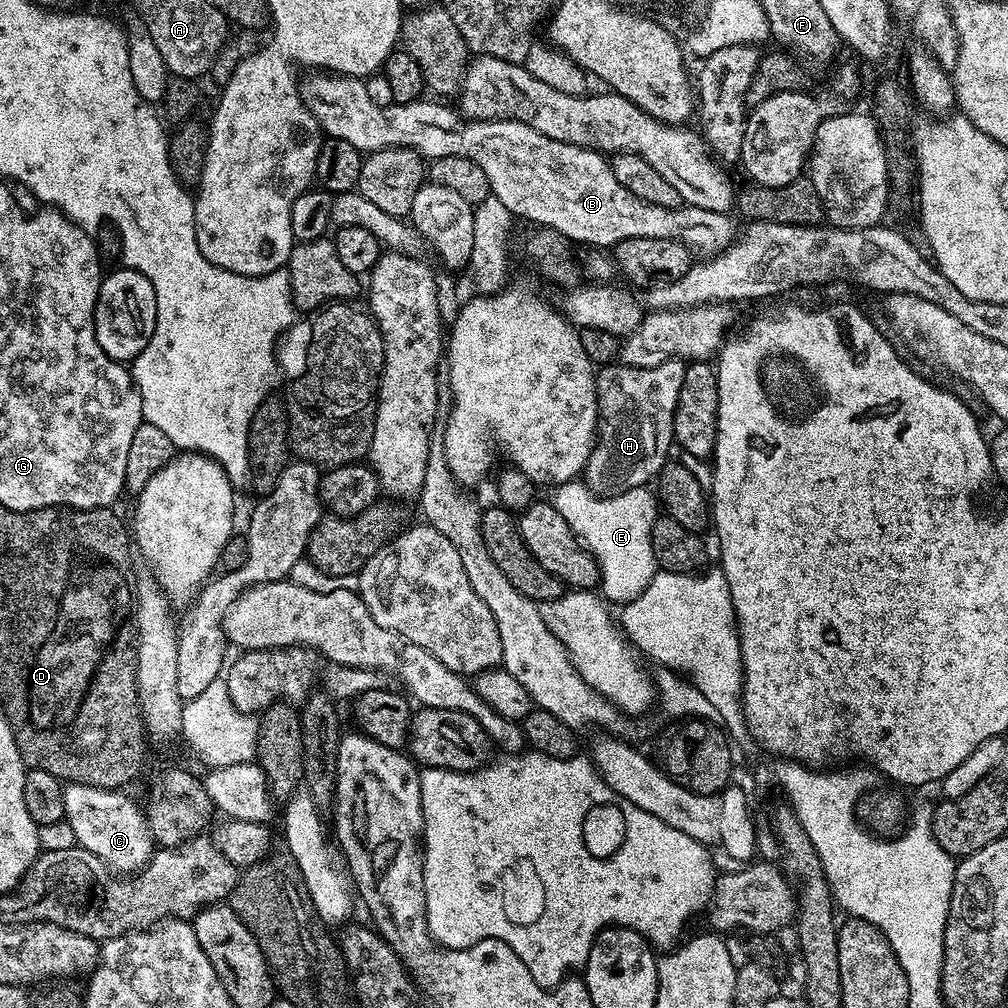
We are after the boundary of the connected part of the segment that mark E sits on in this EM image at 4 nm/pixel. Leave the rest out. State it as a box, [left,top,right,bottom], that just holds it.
[554,479,658,606]

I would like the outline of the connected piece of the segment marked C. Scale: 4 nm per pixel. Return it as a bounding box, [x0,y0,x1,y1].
[64,783,154,874]

